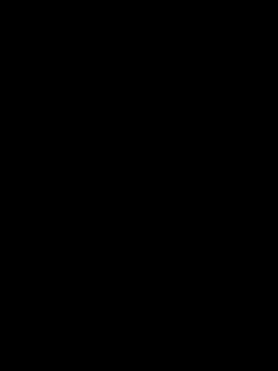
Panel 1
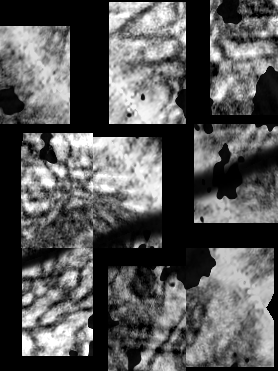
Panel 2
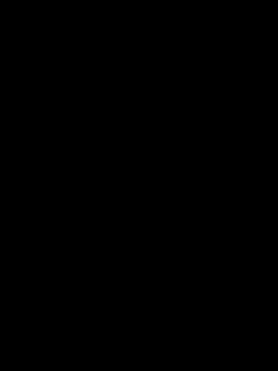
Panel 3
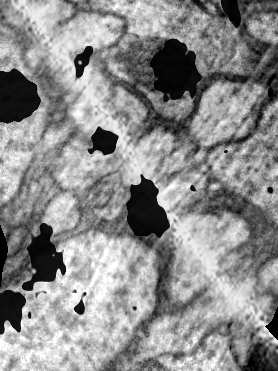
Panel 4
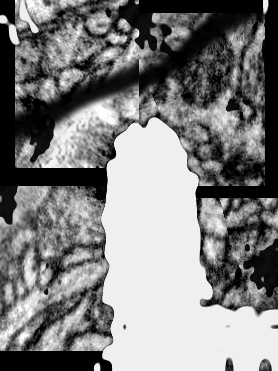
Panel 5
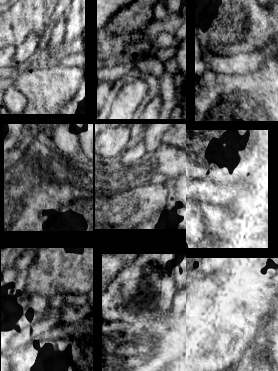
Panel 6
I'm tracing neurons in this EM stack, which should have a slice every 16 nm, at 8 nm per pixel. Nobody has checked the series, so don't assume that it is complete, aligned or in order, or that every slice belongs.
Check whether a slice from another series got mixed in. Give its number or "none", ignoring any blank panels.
4

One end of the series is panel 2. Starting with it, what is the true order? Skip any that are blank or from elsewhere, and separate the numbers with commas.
2, 6, 5

